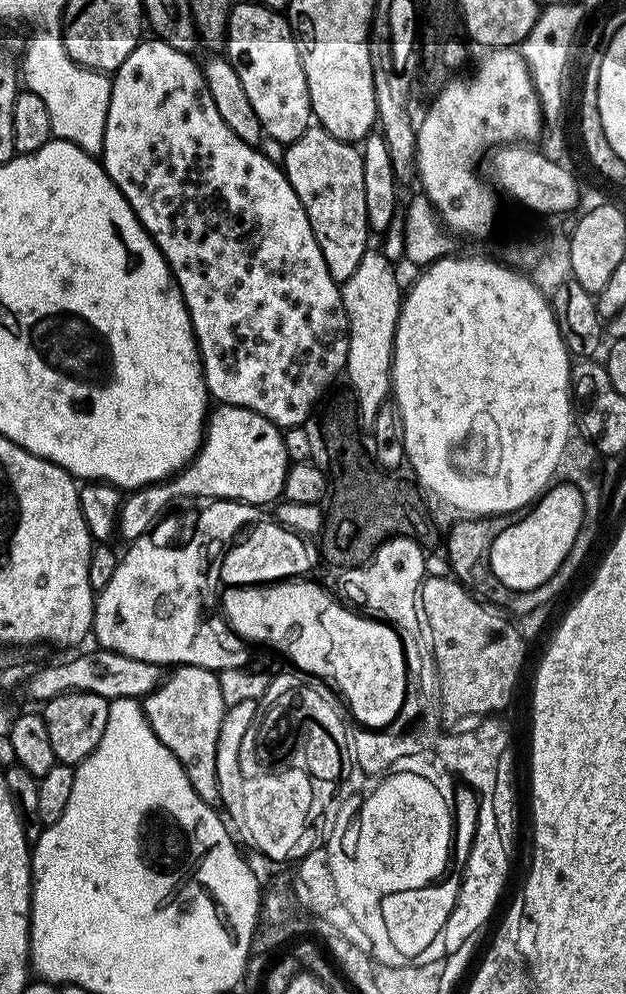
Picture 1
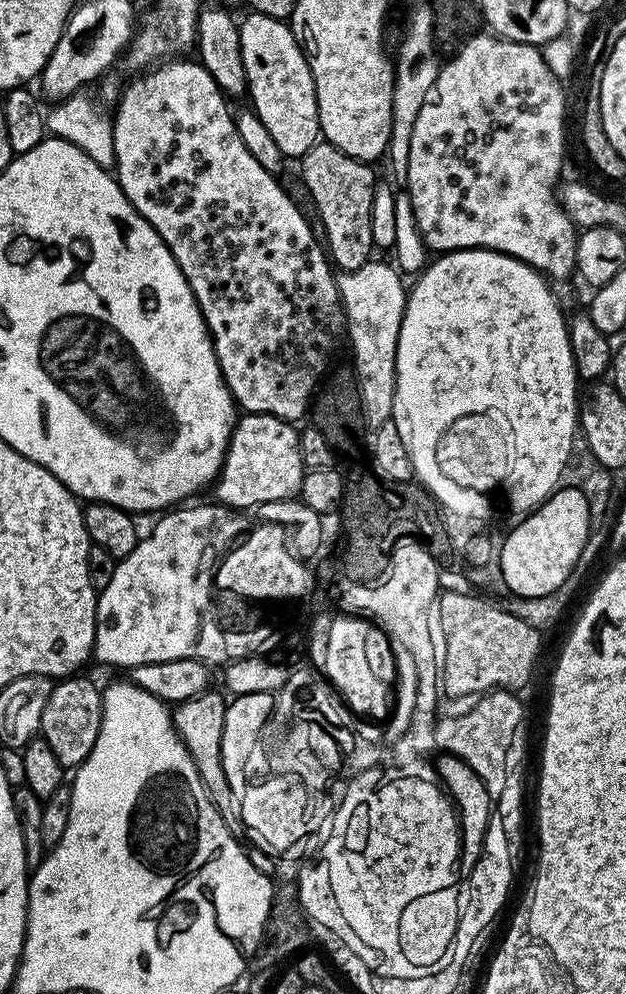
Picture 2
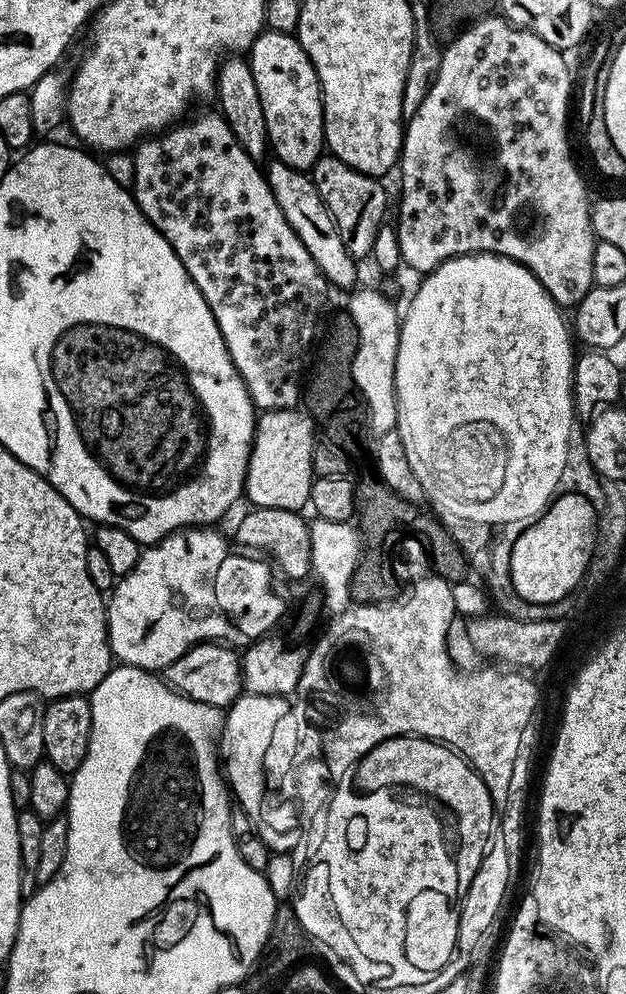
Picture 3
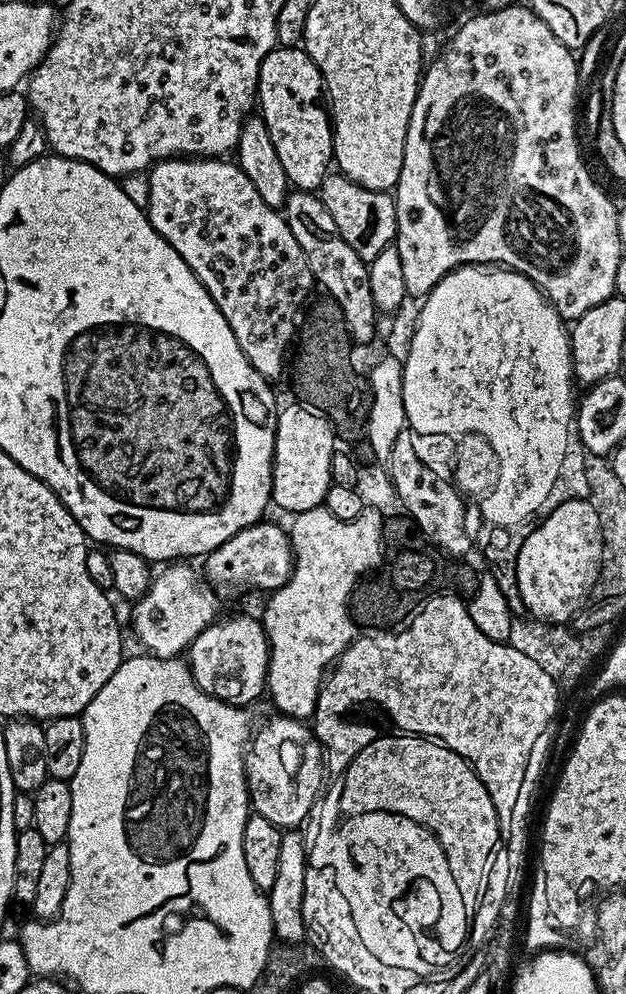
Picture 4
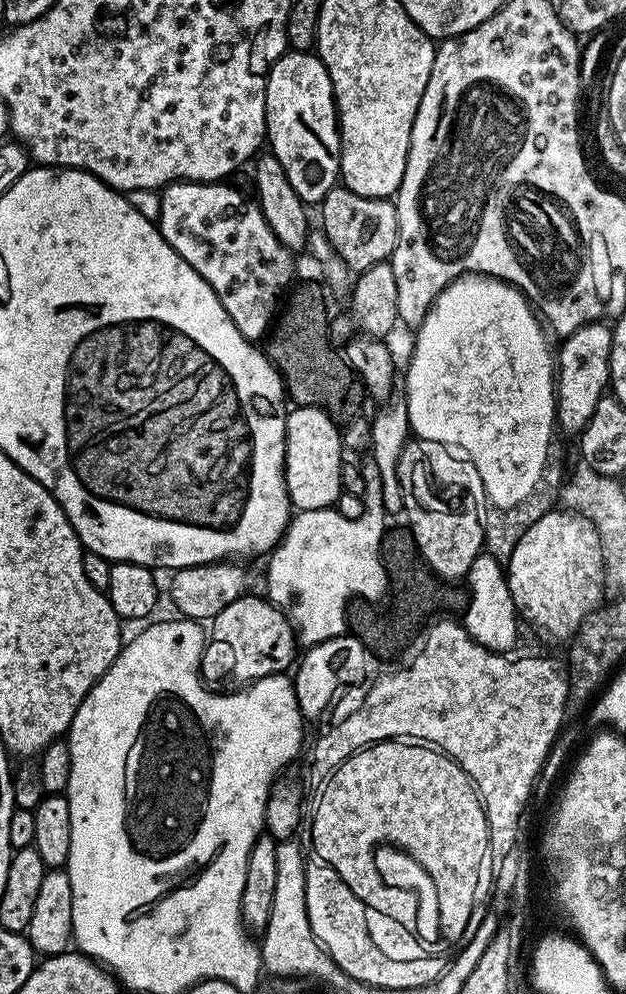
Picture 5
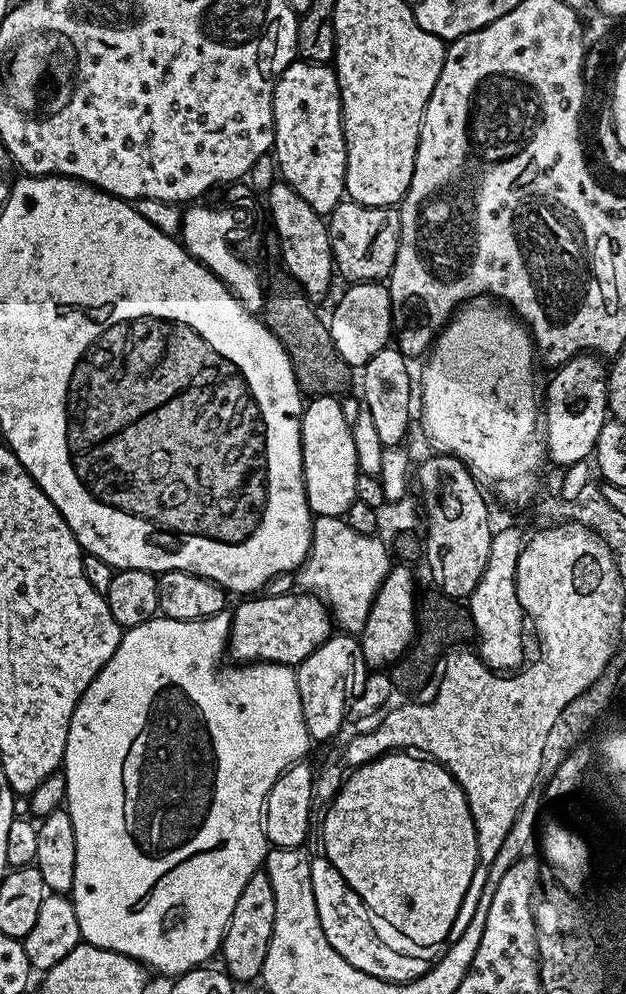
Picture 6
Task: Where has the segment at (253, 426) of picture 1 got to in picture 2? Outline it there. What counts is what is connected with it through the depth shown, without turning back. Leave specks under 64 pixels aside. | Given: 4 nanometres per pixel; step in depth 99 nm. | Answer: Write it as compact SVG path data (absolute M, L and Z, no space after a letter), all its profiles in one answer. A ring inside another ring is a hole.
M244 414L237 419L232 429L228 452L224 455L224 465L214 481L217 496L215 499L221 505L227 505L235 510L252 510L258 504L290 500L299 493L305 471L300 453L300 433L289 421L280 420L277 416Z

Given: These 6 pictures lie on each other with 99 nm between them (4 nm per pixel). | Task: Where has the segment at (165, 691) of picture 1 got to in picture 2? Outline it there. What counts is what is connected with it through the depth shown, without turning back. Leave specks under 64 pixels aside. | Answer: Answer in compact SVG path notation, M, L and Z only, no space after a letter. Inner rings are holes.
M209 690L175 705L172 712L172 725L175 726L176 733L180 735L180 740L186 746L202 778L202 786L206 786L206 794L210 794L210 802L214 802L222 822L226 822L233 836L240 838L246 832L240 797L236 796L230 788L230 783L226 780L226 773L222 768L222 728L225 717L225 698L220 697L215 690Z

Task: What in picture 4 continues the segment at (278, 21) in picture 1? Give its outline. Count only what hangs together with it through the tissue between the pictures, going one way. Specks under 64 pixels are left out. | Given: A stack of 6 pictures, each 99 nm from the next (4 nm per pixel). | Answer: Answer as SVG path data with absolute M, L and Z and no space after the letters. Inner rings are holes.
M277 46L270 54L266 54L260 71L258 112L266 122L266 130L270 130L270 139L274 141L274 150L278 150L278 158L282 161L283 168L286 169L289 185L293 189L300 189L304 192L319 189L324 177L329 175L334 164L332 122L329 109L322 103L323 92L324 78L303 47L281 48Z

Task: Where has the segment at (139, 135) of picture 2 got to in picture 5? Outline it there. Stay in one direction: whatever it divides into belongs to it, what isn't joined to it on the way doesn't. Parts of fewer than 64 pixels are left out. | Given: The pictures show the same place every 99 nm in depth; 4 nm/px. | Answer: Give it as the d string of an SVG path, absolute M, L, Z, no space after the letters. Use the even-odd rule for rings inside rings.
M177 180L160 192L160 201L162 214L158 227L168 245L211 286L230 322L238 326L240 333L247 340L263 341L281 311L286 293L294 284L292 275L296 272L296 264L292 261L293 249L281 244L274 230L270 230L259 203L252 198L247 200L238 189L231 188L228 182L195 184L192 180Z

